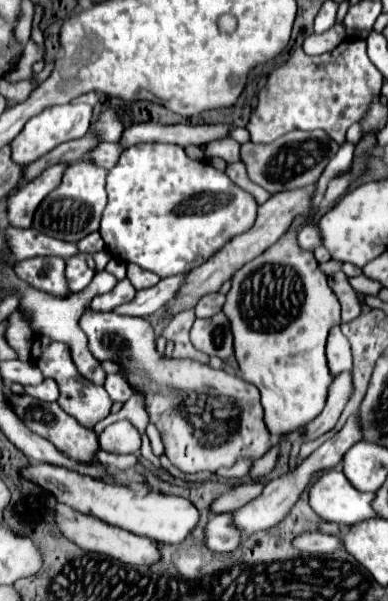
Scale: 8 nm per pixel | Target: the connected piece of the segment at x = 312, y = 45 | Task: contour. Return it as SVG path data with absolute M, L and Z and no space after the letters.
M333 25L329 31L321 35L311 35L303 43L303 51L307 55L321 55L327 51L333 51L341 41L345 39L345 29L343 25Z

